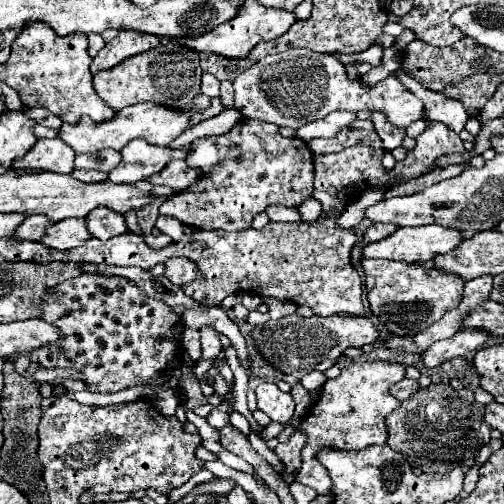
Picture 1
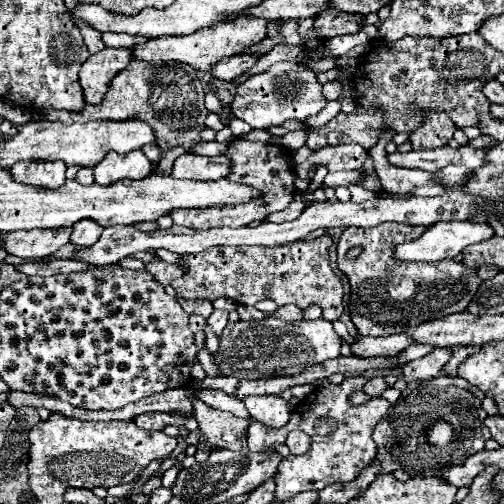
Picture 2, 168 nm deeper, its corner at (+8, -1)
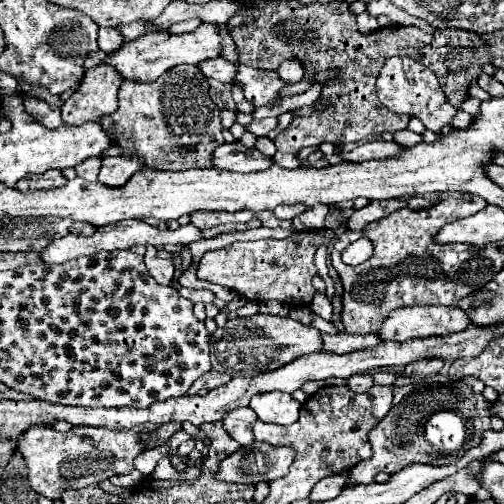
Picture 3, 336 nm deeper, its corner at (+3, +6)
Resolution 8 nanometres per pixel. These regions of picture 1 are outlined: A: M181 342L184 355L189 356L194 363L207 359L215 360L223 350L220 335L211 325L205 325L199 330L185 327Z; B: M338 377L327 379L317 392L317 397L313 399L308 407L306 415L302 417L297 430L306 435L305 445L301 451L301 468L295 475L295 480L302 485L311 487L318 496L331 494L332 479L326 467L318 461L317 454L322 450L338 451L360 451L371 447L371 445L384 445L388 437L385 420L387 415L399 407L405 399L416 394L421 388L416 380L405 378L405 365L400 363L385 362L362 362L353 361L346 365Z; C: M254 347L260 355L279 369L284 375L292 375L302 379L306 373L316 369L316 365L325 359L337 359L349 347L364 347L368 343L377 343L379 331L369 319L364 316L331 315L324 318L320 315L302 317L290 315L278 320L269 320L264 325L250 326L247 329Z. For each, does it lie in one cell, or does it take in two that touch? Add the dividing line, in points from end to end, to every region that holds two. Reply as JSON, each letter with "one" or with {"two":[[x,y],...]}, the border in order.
{"A":{"two":[[199,330],[200,345],[201,359]]},"B":{"two":[[404,378],[388,388],[390,393],[401,401]]},"C":"one"}

